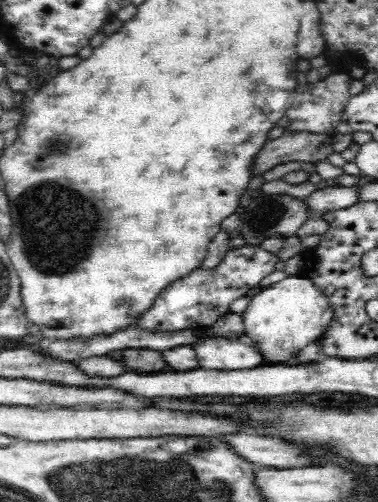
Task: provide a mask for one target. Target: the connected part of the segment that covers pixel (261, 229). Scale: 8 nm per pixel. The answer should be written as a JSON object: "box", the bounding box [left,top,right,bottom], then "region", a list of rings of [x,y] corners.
{"box":[232,188,310,246],"region":[[[260,188],[252,191],[247,196],[244,203],[244,212],[242,217],[242,226],[232,230],[232,238],[243,238],[245,244],[256,246],[268,237],[282,234],[289,237],[296,235],[298,228],[310,218],[310,205],[305,199],[295,198],[288,194],[262,194]]]}

